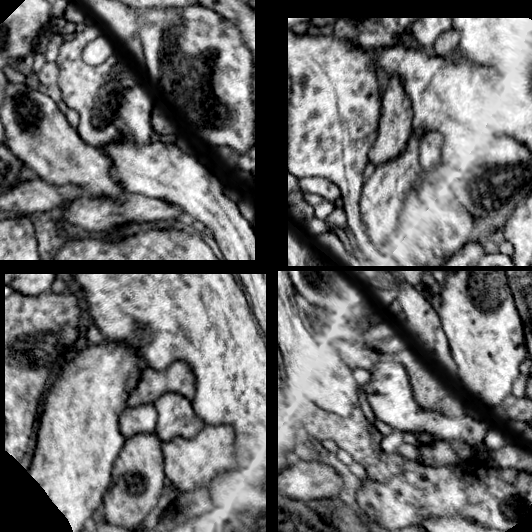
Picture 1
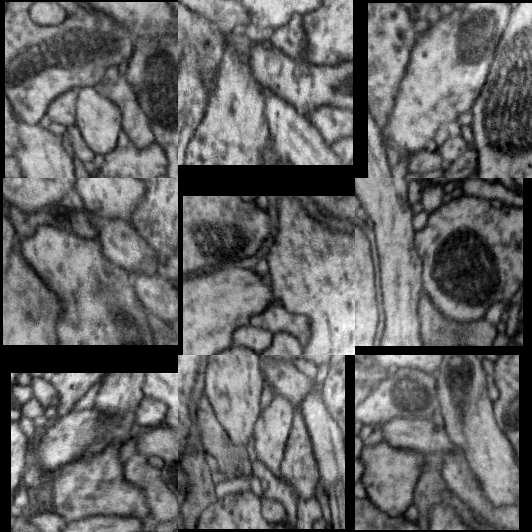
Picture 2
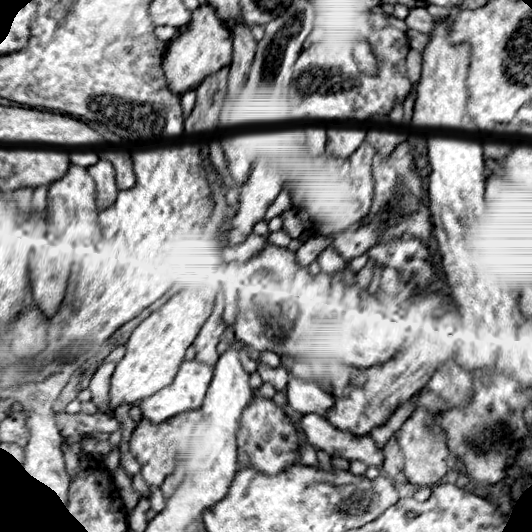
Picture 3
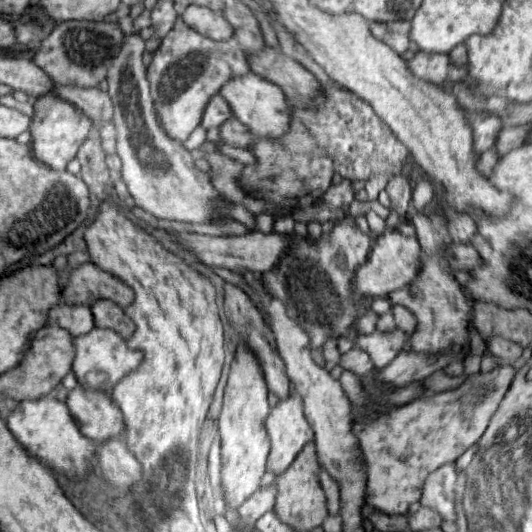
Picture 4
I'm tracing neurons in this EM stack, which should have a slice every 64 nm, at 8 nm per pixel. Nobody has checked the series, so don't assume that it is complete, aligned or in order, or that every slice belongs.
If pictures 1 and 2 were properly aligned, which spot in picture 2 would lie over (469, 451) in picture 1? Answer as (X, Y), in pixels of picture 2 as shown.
(298, 521)

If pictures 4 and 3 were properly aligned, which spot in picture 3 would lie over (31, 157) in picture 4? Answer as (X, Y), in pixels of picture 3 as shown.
(164, 54)

